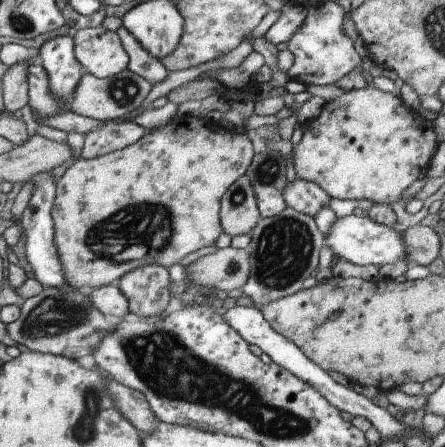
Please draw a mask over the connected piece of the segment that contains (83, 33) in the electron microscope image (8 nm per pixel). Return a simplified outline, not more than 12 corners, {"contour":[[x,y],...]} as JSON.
{"contour":[[82,29],[73,43],[85,74],[106,79],[128,69],[114,31]]}

